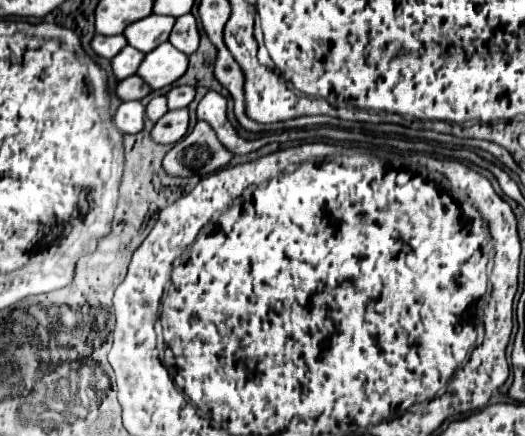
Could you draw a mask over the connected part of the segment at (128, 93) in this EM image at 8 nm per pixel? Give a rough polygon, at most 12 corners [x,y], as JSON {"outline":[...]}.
{"outline":[[138,75],[118,81],[120,101],[146,97],[150,87]]}

